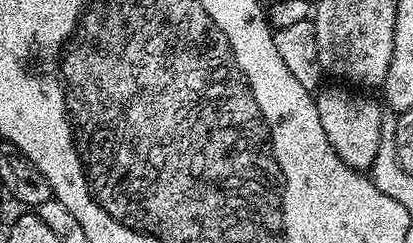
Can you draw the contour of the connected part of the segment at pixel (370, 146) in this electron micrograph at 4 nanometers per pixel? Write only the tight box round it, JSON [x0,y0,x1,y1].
[315,86,384,171]

